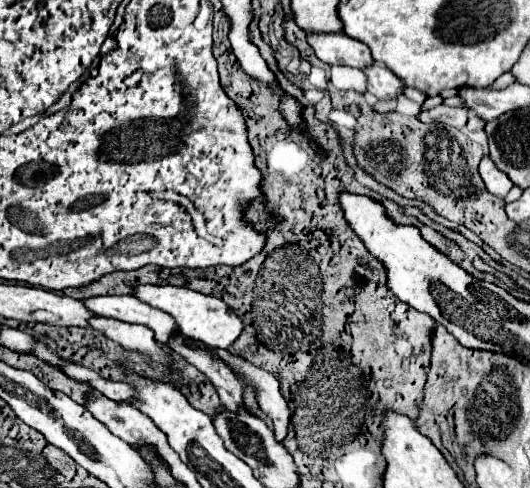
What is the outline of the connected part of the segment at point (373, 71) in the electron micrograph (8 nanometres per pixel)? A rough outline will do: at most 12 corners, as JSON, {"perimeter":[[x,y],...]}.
{"perimeter":[[384,64],[364,68],[368,92],[380,100],[402,96],[402,80]]}

